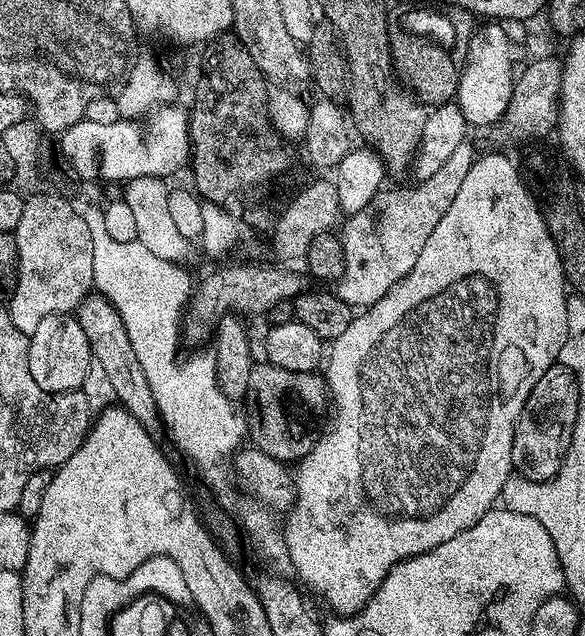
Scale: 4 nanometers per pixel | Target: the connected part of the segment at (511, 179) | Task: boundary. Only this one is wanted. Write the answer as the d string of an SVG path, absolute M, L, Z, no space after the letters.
M499 152L480 155L473 166L469 166L469 174L465 174L465 182L461 182L457 198L453 198L449 210L441 214L441 222L437 222L433 234L429 234L421 249L421 258L417 258L413 270L409 270L409 274L405 274L405 278L401 278L401 282L397 282L385 298L352 315L349 327L341 338L330 341L325 356L325 379L335 421L331 429L328 432L326 429L325 434L315 441L309 454L294 465L295 504L286 513L287 528L282 529L282 534L287 546L286 559L295 563L300 582L309 591L316 592L332 608L332 613L355 615L367 605L395 564L417 554L425 554L433 550L433 546L441 546L441 542L449 542L449 538L455 538L461 530L469 530L485 513L496 507L501 490L513 472L511 459L515 424L533 386L541 382L541 374L545 374L545 370L556 364L561 346L565 346L565 338L569 334L568 295L569 285L563 275L561 254L557 254L555 240L549 234L549 226L545 226L545 218L527 187L520 165Z

